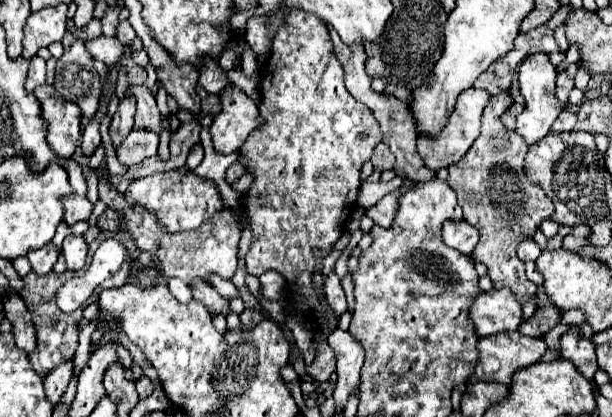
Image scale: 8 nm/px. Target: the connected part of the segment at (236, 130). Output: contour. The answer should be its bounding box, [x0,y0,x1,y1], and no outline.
[210,85,262,153]

